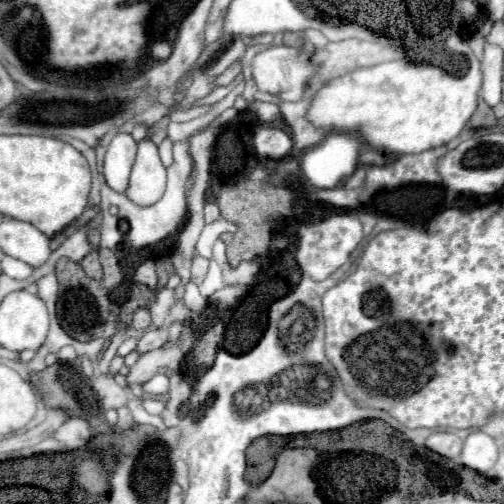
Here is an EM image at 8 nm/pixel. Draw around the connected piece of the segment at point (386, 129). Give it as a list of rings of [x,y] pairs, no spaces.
[[[469,52],[467,60],[469,60],[467,72],[461,78],[445,72],[439,66],[415,62],[409,58],[353,70],[341,78],[331,80],[313,96],[313,104],[307,112],[307,118],[317,128],[357,132],[363,136],[367,144],[371,144],[373,148],[381,148],[389,154],[419,154],[437,146],[445,146],[461,134],[461,130],[467,126],[469,118],[477,108],[477,98],[483,84],[481,64],[473,52]]]

